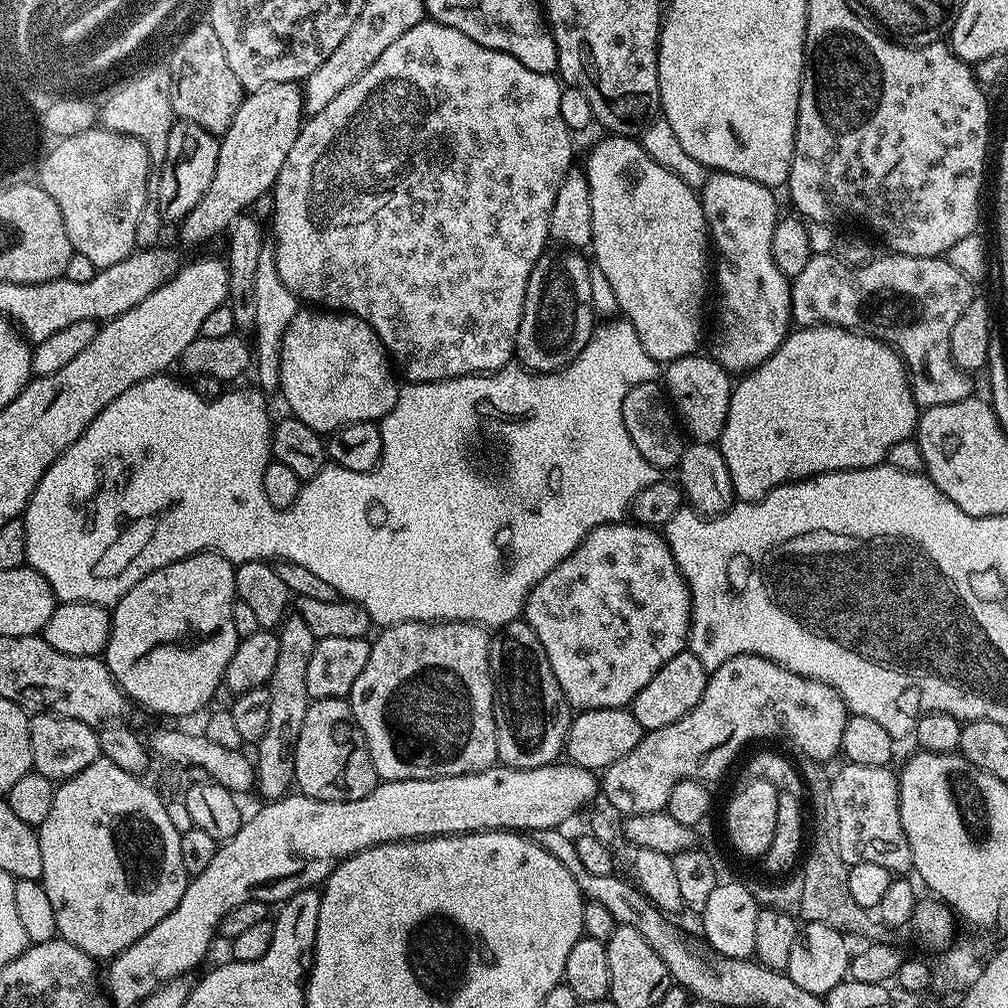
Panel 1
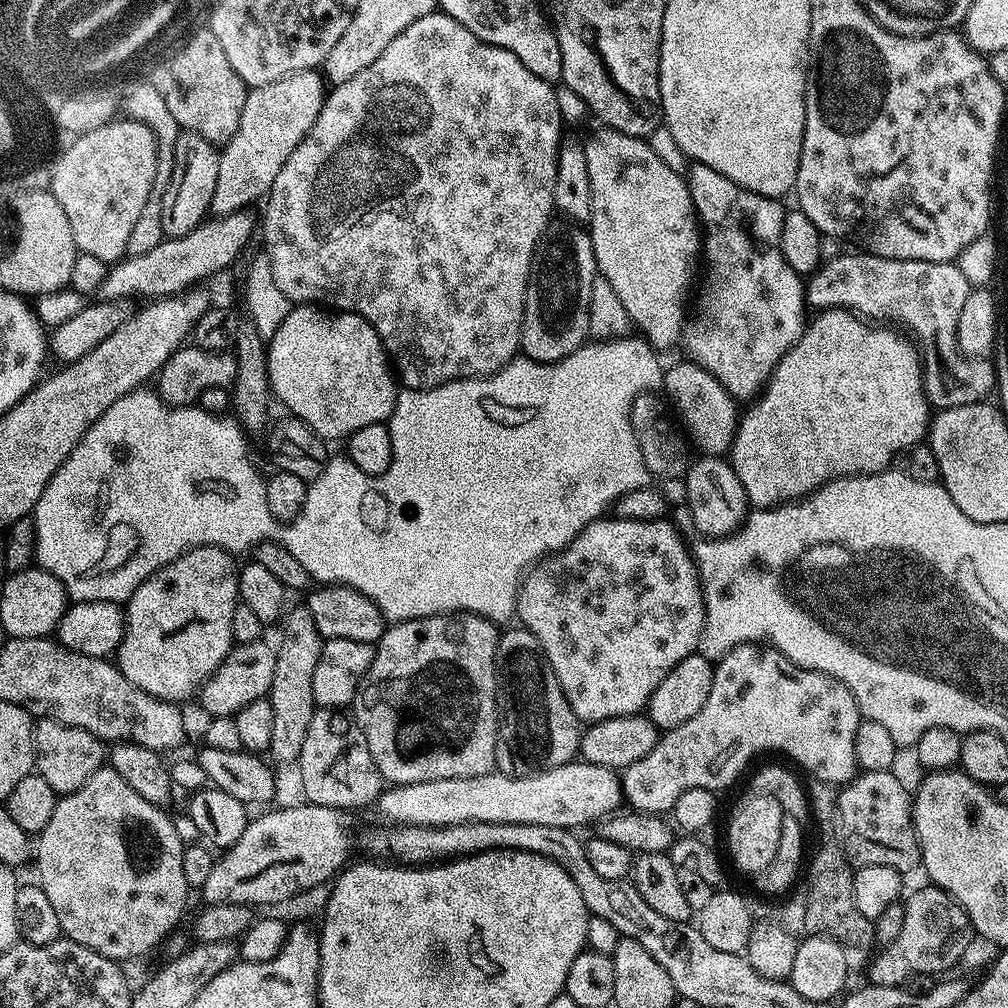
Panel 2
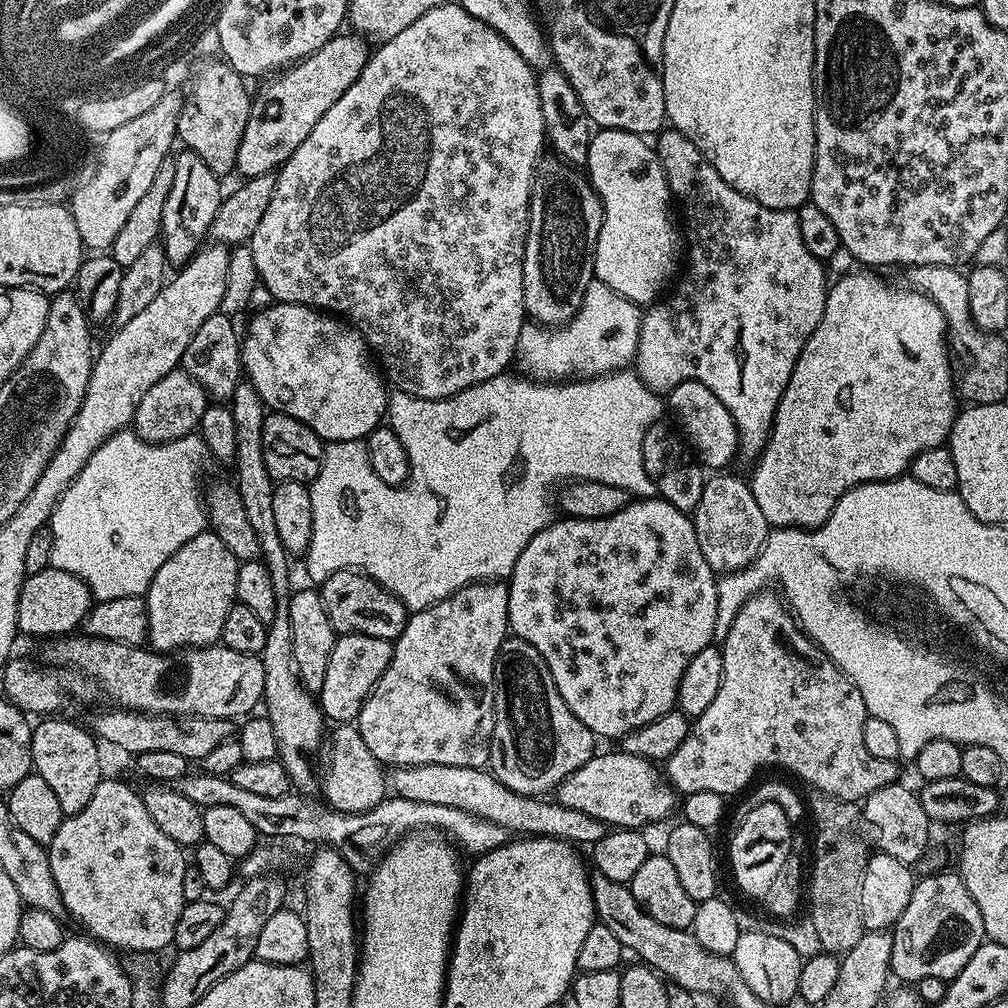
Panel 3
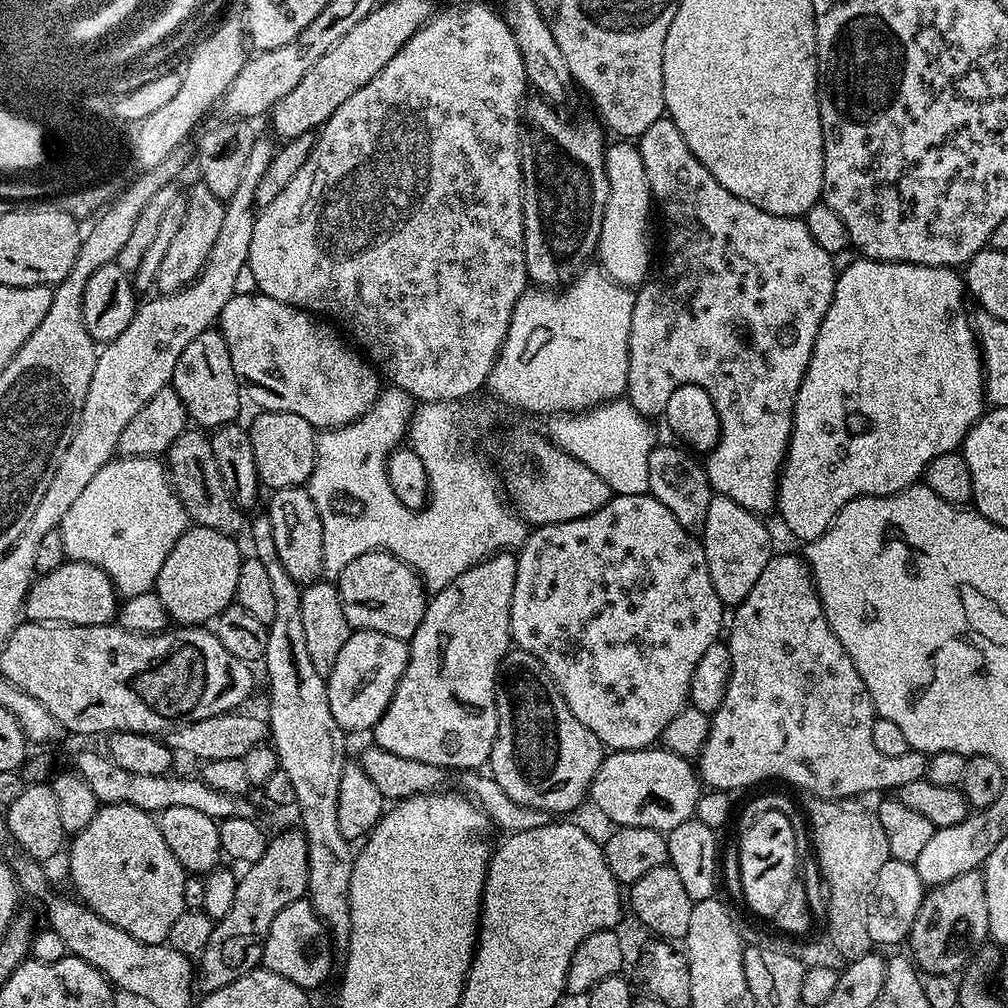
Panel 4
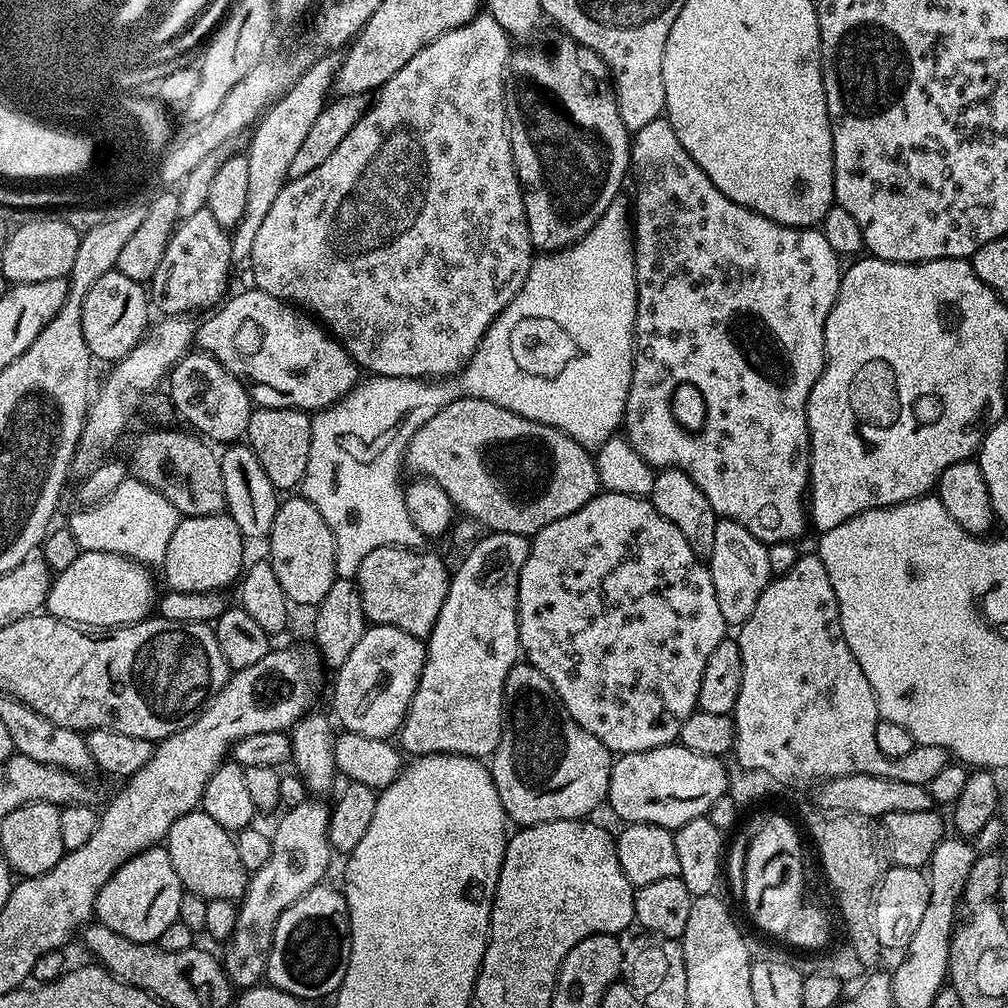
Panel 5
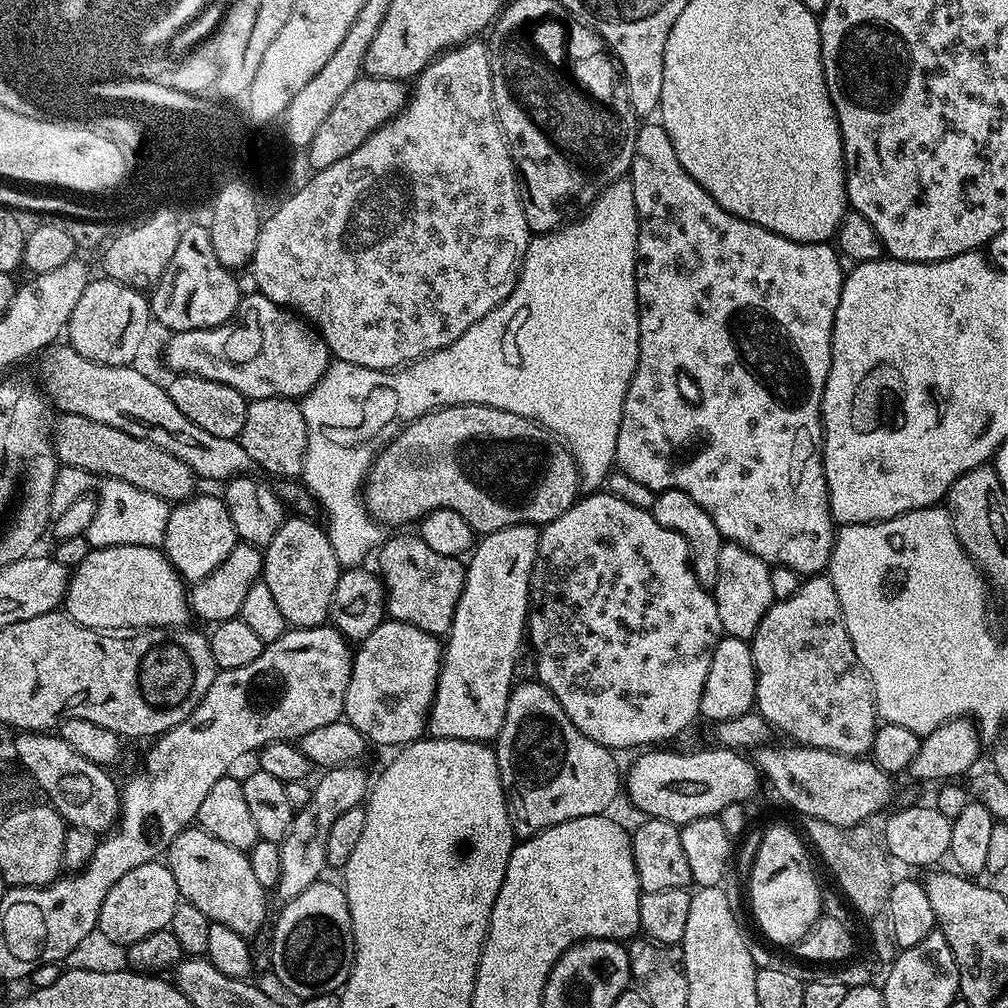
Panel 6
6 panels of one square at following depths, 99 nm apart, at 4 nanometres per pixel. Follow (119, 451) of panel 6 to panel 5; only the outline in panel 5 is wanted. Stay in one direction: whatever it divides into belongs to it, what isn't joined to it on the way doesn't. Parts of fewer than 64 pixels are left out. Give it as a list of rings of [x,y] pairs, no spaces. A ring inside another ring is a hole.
[[[183,431],[152,432],[142,437],[132,452],[131,479],[141,480],[146,486],[158,490],[181,517],[209,516],[225,511],[219,455],[215,451],[212,453],[211,443],[191,431]]]

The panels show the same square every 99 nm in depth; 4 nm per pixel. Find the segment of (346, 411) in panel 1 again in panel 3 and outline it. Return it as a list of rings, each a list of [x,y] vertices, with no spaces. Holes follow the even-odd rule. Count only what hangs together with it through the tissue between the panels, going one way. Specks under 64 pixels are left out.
[[[272,302],[255,314],[257,316],[248,324],[248,333],[245,331],[242,336],[240,363],[243,375],[258,390],[265,409],[298,418],[298,422],[310,426],[325,442],[364,440],[375,428],[381,427],[383,420],[380,419],[384,411],[385,416],[389,411],[389,389],[374,363],[367,340],[357,328],[335,315],[304,304]]]

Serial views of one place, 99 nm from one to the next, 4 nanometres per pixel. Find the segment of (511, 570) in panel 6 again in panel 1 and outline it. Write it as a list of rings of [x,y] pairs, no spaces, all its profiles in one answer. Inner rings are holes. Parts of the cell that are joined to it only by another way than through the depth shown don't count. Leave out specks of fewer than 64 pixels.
[[[467,620],[451,622],[409,622],[394,624],[383,629],[377,640],[371,641],[370,658],[366,658],[366,666],[362,674],[354,681],[354,686],[346,698],[352,705],[352,713],[366,738],[366,746],[370,750],[370,758],[376,767],[376,775],[381,781],[398,779],[438,779],[454,775],[470,775],[493,767],[497,763],[496,751],[496,719],[492,713],[492,671],[488,657],[490,636],[481,625]]]

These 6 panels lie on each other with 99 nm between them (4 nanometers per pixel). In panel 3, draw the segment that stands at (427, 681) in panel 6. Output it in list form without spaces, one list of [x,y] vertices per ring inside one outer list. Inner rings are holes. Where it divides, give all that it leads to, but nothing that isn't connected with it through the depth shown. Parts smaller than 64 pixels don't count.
[[[350,632],[336,637],[334,650],[330,650],[330,662],[326,662],[326,678],[318,693],[320,709],[332,722],[352,722],[359,717],[364,699],[390,666],[393,641],[370,638],[366,634]]]

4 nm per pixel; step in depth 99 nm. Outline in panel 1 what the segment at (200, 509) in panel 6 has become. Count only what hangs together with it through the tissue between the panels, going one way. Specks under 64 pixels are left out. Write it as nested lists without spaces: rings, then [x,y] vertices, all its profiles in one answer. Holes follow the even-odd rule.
[[[207,551],[187,556],[178,562],[170,562],[170,566],[162,566],[162,570],[154,570],[150,574],[146,574],[146,578],[142,578],[142,582],[133,586],[111,609],[112,629],[108,644],[102,653],[104,665],[108,667],[110,674],[116,679],[116,684],[128,695],[129,701],[133,705],[141,704],[146,711],[157,712],[160,716],[192,716],[195,712],[202,711],[201,713],[203,713],[209,707],[207,704],[211,702],[212,695],[222,688],[224,671],[230,666],[236,653],[238,637],[234,630],[234,618],[232,617],[232,606],[236,601],[236,568],[232,561],[227,560],[225,556]]]

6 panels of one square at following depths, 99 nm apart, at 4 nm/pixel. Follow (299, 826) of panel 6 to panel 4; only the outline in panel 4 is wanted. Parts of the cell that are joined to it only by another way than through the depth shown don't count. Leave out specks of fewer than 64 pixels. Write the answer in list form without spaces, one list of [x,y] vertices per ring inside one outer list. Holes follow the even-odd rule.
[[[296,830],[296,832],[284,832],[281,836],[273,835],[268,841],[266,846],[266,854],[262,854],[262,858],[258,858],[258,862],[247,865],[243,869],[243,874],[237,879],[237,889],[234,890],[234,902],[229,912],[221,920],[215,921],[212,933],[210,934],[210,942],[206,942],[203,952],[200,953],[198,957],[198,988],[201,993],[207,994],[218,990],[222,986],[230,986],[230,982],[234,982],[238,978],[242,978],[246,974],[250,974],[255,968],[261,967],[264,958],[264,940],[268,936],[268,931],[270,930],[270,922],[274,922],[274,918],[278,918],[278,914],[282,910],[286,910],[286,906],[290,906],[290,902],[295,900],[305,899],[306,893],[308,891],[308,844],[304,841],[303,831]]]

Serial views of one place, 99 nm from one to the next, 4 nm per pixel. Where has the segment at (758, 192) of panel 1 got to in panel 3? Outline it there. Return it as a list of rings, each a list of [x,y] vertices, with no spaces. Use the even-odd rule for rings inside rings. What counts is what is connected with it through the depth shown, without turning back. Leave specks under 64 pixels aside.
[[[665,127],[655,137],[654,147],[662,170],[666,174],[668,189],[672,191],[673,201],[680,203],[681,200],[684,203],[684,228],[688,231],[688,261],[685,264],[683,261],[684,277],[680,281],[678,281],[679,279],[675,281],[676,289],[672,293],[669,291],[663,298],[657,299],[656,303],[641,315],[634,372],[654,394],[670,393],[674,390],[674,386],[691,380],[702,382],[702,386],[710,386],[710,390],[714,390],[715,396],[721,400],[722,406],[726,406],[726,410],[730,410],[730,418],[734,418],[734,426],[738,430],[740,439],[739,455],[756,458],[759,457],[760,449],[764,447],[764,441],[772,431],[772,419],[778,410],[778,402],[786,390],[786,382],[790,382],[790,374],[798,362],[798,354],[802,354],[802,346],[806,346],[806,342],[810,338],[810,334],[814,334],[818,322],[822,322],[830,280],[826,275],[825,265],[818,258],[814,258],[814,254],[810,254],[806,250],[806,246],[803,245],[795,211],[786,208],[767,208],[754,202],[754,198],[734,190],[734,186],[727,184],[722,178],[722,174],[718,174],[718,170],[714,170],[714,166],[700,153],[698,146],[694,146],[694,142],[690,142],[690,138],[683,136],[674,127]]]

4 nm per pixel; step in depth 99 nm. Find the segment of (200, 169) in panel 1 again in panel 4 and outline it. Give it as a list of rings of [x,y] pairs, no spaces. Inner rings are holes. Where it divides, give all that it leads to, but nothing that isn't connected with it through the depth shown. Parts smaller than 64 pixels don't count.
[[[196,182],[186,192],[186,218],[182,218],[182,226],[166,249],[166,258],[162,258],[162,266],[158,266],[156,288],[161,293],[177,292],[192,284],[200,277],[200,271],[210,258],[210,250],[214,250],[214,242],[218,238],[218,230],[222,227],[225,201],[219,200],[203,182]]]

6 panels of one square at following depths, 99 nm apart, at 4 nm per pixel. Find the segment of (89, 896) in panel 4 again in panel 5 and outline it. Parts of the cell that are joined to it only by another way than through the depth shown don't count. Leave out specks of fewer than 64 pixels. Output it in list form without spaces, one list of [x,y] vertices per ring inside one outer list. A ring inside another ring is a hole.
[[[167,847],[147,848],[131,856],[109,878],[106,886],[102,886],[96,899],[94,916],[99,923],[114,930],[114,934],[122,934],[122,938],[130,938],[139,944],[150,944],[159,941],[166,926],[180,918],[184,893],[178,874],[174,874]]]

